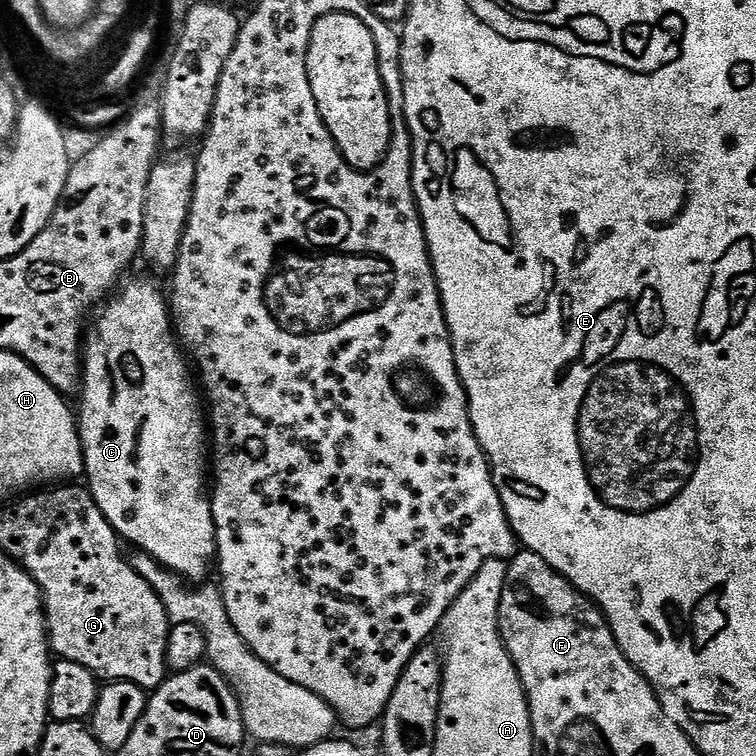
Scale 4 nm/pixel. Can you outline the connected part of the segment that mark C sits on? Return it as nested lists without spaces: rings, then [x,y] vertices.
[[[130,280],[123,285],[123,288],[125,287],[124,292],[123,288],[117,291],[95,313],[95,316],[97,315],[96,325],[93,328],[91,325],[90,331],[86,336],[86,343],[82,348],[82,387],[78,392],[78,397],[80,396],[78,427],[80,429],[80,445],[84,447],[84,476],[86,477],[86,487],[91,492],[94,502],[102,510],[104,517],[110,522],[110,526],[116,532],[117,536],[123,538],[127,543],[129,540],[130,543],[137,544],[140,547],[137,549],[143,555],[154,557],[163,568],[176,573],[177,576],[183,578],[185,581],[204,582],[207,581],[204,579],[207,578],[208,571],[211,568],[213,571],[214,561],[216,560],[216,527],[214,526],[214,518],[212,517],[212,497],[210,495],[209,485],[204,485],[206,412],[202,407],[202,396],[198,391],[198,384],[194,379],[193,369],[190,367],[189,361],[186,359],[185,353],[178,343],[178,337],[174,331],[174,321],[170,315],[170,304],[166,299],[165,293],[163,296],[156,289],[156,284],[152,280]]]

